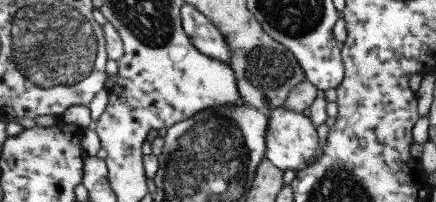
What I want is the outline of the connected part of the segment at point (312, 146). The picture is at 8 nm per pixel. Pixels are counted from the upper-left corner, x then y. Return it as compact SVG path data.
M284 106L273 109L268 119L270 119L270 126L266 134L266 144L268 144L266 158L278 165L278 168L283 171L296 170L303 165L306 166L306 162L316 156L320 148L320 138L318 138L318 130L311 117Z

